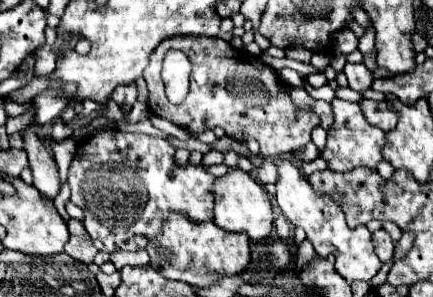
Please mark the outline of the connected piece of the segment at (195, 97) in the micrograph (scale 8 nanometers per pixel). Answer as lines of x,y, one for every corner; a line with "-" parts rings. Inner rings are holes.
167,38
167,42
161,42
155,54
151,54
143,78
149,86
149,108
155,116
177,124
189,134
223,128
229,138
239,142
253,138
261,144
263,158
275,158
275,154
289,154
301,148
311,140
311,132
321,126
315,112
301,110
291,102
287,84
261,62
261,58
251,56
247,50
239,52
219,38
-
171,48
185,52
193,62
189,94
179,106
167,102
165,84
161,80
161,62

